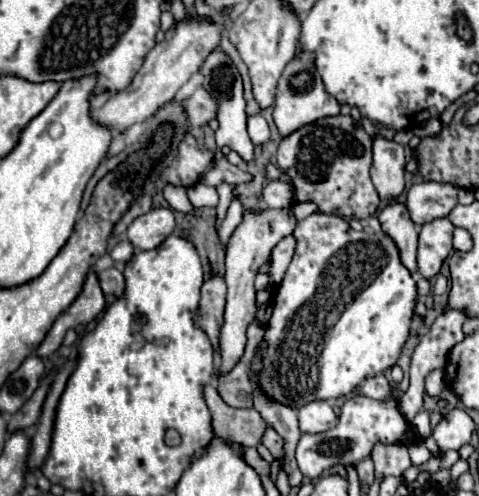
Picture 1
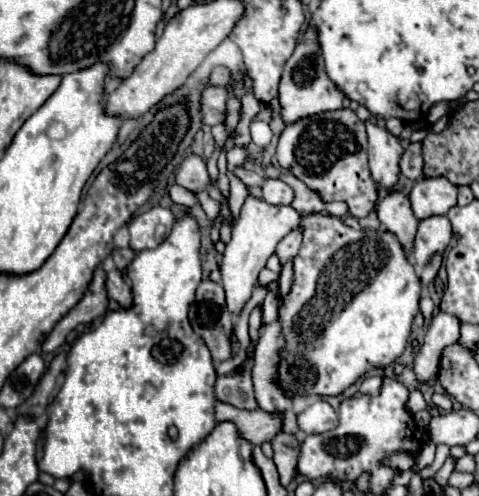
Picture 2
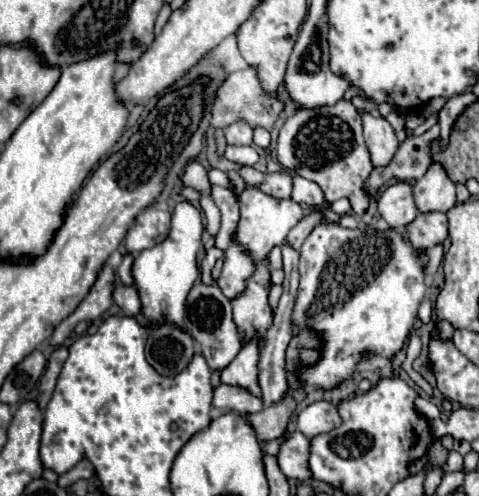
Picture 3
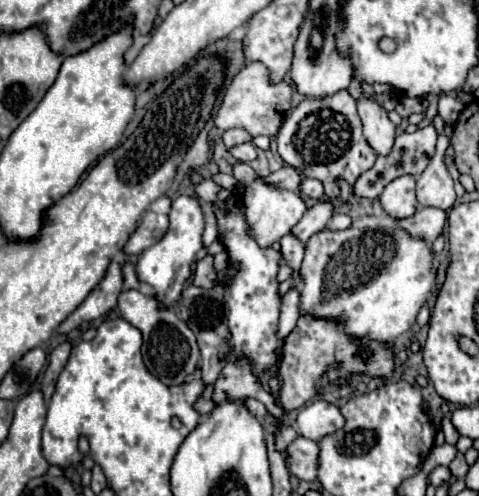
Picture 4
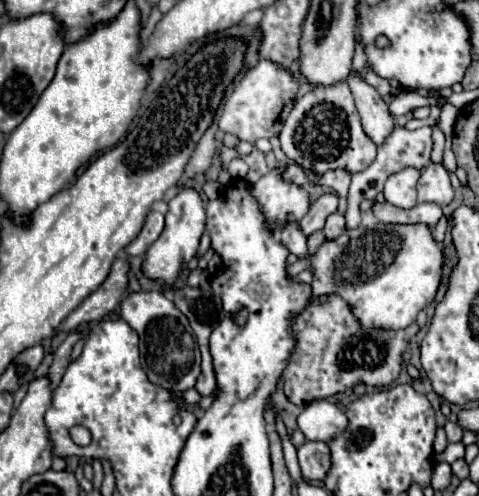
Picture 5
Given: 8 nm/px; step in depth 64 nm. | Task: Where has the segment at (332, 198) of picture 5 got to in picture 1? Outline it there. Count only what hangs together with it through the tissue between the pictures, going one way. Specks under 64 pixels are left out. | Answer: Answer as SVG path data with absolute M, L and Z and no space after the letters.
M286 236L284 240L280 240L276 244L276 248L272 250L272 256L270 256L270 270L268 270L270 284L280 284L292 256L294 256L294 248L296 248L294 236Z

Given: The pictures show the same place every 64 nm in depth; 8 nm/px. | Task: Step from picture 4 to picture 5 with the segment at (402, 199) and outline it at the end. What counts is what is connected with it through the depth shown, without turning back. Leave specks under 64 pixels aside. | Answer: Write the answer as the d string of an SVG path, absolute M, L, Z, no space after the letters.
M406 168L398 174L392 174L384 186L384 200L396 208L412 210L418 204L416 200L418 178L420 178L420 172L414 168Z

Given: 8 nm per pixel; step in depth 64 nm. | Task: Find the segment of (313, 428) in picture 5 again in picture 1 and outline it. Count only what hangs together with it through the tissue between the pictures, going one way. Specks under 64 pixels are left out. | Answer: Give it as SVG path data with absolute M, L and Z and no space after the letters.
M316 400L316 402L302 406L298 412L298 420L300 420L300 430L308 432L308 434L326 432L326 430L334 428L338 422L332 406L324 400Z

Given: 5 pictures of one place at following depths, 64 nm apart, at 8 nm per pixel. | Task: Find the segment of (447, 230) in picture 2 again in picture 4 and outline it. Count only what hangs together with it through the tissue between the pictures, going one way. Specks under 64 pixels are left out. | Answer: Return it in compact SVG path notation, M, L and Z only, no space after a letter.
M418 208L416 214L408 220L396 220L414 240L424 240L432 244L446 226L446 212L440 208Z

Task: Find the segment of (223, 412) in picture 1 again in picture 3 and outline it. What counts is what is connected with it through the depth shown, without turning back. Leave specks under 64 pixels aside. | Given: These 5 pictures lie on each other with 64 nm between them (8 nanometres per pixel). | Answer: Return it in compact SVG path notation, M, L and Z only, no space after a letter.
M288 396L282 402L270 408L264 408L256 414L242 414L242 418L254 428L258 442L268 442L268 440L280 438L286 432L286 426L294 410L296 410L296 400Z

